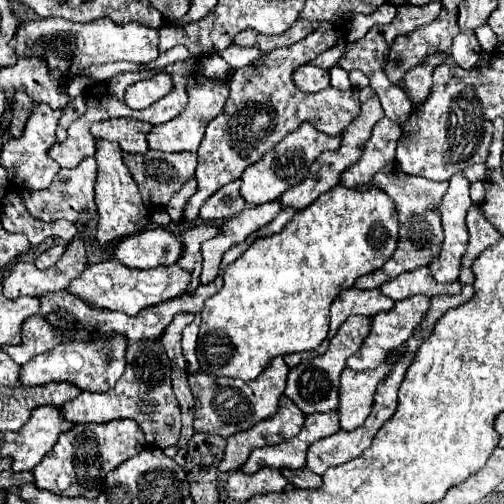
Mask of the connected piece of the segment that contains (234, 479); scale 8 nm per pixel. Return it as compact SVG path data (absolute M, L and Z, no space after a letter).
M261 468L255 474L243 474L241 470L233 472L225 484L225 492L229 498L243 502L255 494L269 494L269 492L283 492L287 480L275 468Z

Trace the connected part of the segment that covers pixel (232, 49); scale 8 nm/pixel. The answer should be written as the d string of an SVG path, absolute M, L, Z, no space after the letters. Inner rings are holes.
M229 46L225 52L223 52L223 58L225 62L231 66L231 68L243 68L247 64L253 64L255 60L261 58L261 50L259 48L239 48L239 46Z

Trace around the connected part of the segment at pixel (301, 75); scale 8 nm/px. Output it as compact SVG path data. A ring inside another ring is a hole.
M305 64L293 70L293 82L301 92L319 92L329 86L329 72L313 64Z

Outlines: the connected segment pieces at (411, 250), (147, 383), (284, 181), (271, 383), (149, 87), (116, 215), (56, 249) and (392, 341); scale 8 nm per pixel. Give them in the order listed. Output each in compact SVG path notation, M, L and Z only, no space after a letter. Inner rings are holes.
M396 161L385 166L385 172L377 172L377 176L373 176L373 180L365 186L359 186L359 190L365 188L383 188L391 200L397 204L397 212L399 212L399 224L401 224L401 240L397 246L397 252L387 260L387 264L383 264L379 270L373 270L365 276L361 276L355 286L361 290L373 290L379 288L383 282L393 280L395 276L421 268L421 266L429 266L429 262L437 256L437 252L441 252L441 242L443 242L443 232L441 232L441 200L449 188L449 182L435 182L435 180L425 180L421 176L411 176L401 172Z
M141 340L137 344L131 344L127 348L127 368L111 390L107 390L103 394L81 392L75 400L69 400L65 406L61 406L59 412L71 424L87 424L87 422L105 424L115 418L133 418L141 426L147 444L161 448L161 450L165 450L169 446L177 446L179 430L181 430L181 408L171 390L169 358L165 356L161 342L159 340ZM143 398L153 400L155 412L141 410L137 400L143 400Z
M303 122L295 132L285 136L273 150L269 150L269 154L265 154L257 164L247 168L247 172L241 176L243 180L241 196L245 198L247 204L253 204L253 206L277 200L287 188L291 188L293 184L299 184L309 174L311 164L319 158L321 152L335 150L339 142L341 142L341 136L323 134L313 124Z
M281 356L273 358L269 362L269 368L265 368L259 378L253 382L243 382L243 380L233 380L233 378L215 378L205 372L195 372L189 374L189 386L195 396L195 432L207 432L207 434L219 434L223 438L247 430L253 424L273 416L277 410L279 398L285 390L285 380L287 380L289 366L283 362Z
M157 72L155 76L147 80L139 80L125 92L125 102L134 110L145 109L171 90L171 80L165 76L165 72Z
M99 138L95 160L99 164L99 176L97 176L97 184L95 184L95 202L97 202L97 212L99 212L97 242L101 246L105 246L105 244L113 244L113 240L117 240L117 238L125 238L129 234L143 230L145 224L149 222L149 210L141 200L137 182L133 180L129 168L123 162L123 150L117 142Z
M53 246L53 248L49 248L47 252L43 252L39 258L37 258L37 262L35 262L35 266L39 268L39 270L45 270L45 268L49 268L49 266L53 266L59 258L61 258L61 254L63 254L63 246Z
M415 294L415 296L403 298L403 300L397 300L391 310L379 312L377 316L373 316L373 318L371 318L371 332L369 332L369 336L365 338L363 346L361 346L353 356L349 356L347 368L355 370L355 372L363 372L363 370L373 370L373 368L381 366L381 364L385 362L387 354L389 354L391 350L399 348L401 344L405 344L407 338L415 332L417 324L421 322L421 318L423 318L425 312L427 312L427 308L429 308L429 296L421 296L421 294L417 296L417 294Z

